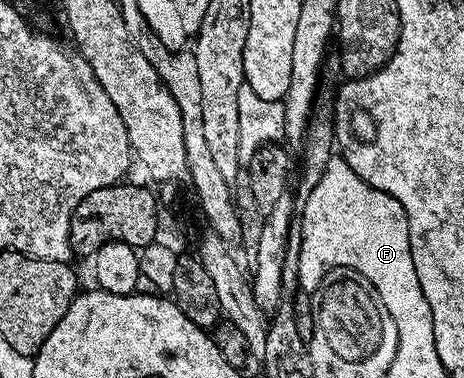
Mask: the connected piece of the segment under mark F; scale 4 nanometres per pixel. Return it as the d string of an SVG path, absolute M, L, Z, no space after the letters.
M334 157L329 161L321 181L310 193L309 200L302 210L301 218L302 247L298 266L300 291L315 293L319 291L324 276L335 267L348 267L351 271L368 278L375 285L380 279L418 279L418 273L412 275L414 261L410 257L410 233L406 213L394 197L374 189L343 157Z

